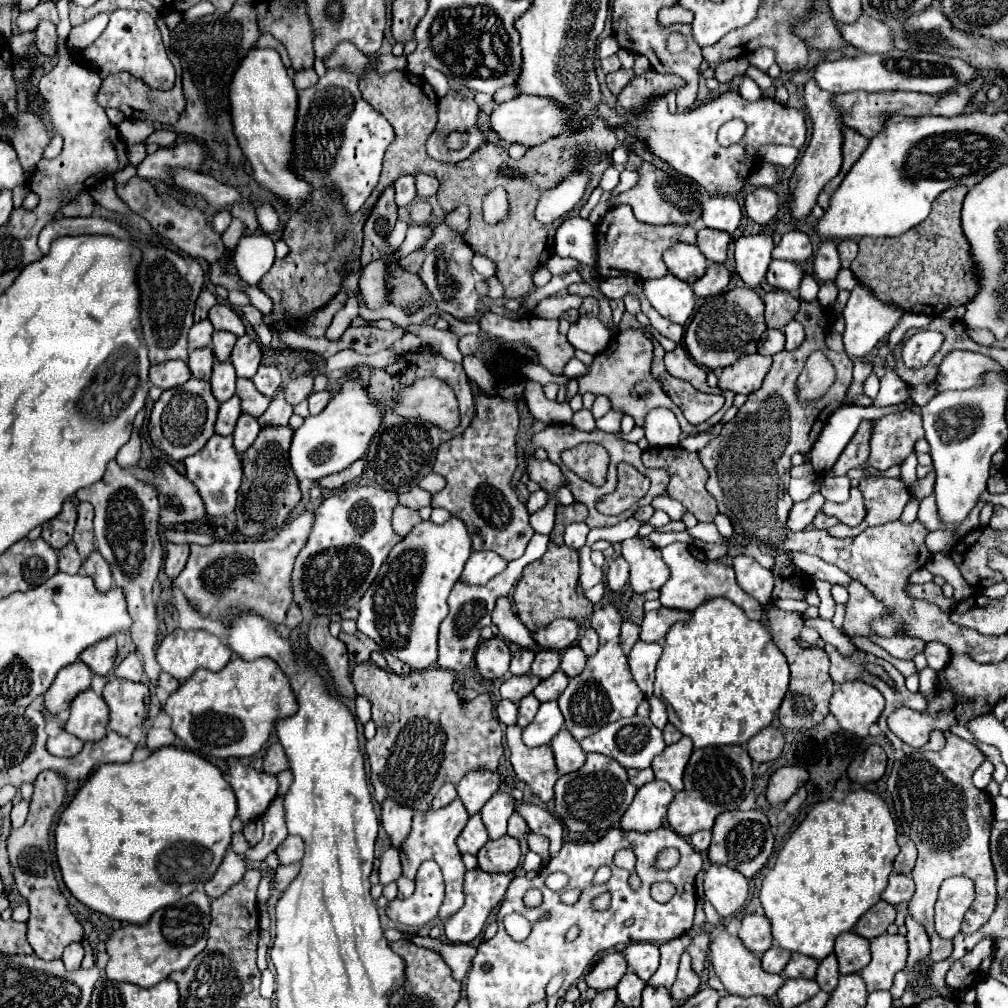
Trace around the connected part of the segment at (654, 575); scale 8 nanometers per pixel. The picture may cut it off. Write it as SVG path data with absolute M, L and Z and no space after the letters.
M632 537L622 541L622 555L630 563L630 587L644 595L650 589L660 589L668 581L668 567L660 557L660 549L648 537Z

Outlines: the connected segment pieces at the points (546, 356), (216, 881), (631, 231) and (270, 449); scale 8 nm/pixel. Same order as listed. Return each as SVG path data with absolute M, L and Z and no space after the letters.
M492 311L482 315L482 331L486 331L490 335L488 341L500 343L504 347L502 341L526 341L530 347L534 347L540 355L540 363L542 367L546 367L550 373L554 375L562 375L564 365L574 357L574 347L568 343L566 335L558 333L559 322L556 319L538 319L538 317L518 317L518 319L506 319L502 315L496 315Z
M228 851L220 869L216 871L216 875L204 885L204 891L210 899L216 899L220 895L224 895L232 885L236 885L246 873L246 861L242 855Z
M628 205L612 207L602 223L598 225L598 273L602 277L612 277L614 271L632 273L634 279L652 279L652 277L664 277L668 273L662 253L672 247L678 241L694 243L696 241L696 229L692 225L648 225L634 217L632 209Z
M264 427L254 445L242 455L242 485L236 505L236 527L242 535L258 539L266 531L278 529L288 521L290 511L300 501L298 479L290 467L290 443L292 429L286 427Z

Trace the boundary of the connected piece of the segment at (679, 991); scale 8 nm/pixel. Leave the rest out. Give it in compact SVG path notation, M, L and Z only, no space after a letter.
M684 953L680 957L680 967L678 967L676 981L670 987L670 995L676 1001L686 1001L688 997L692 997L698 991L698 987L700 987L700 977L696 973L692 973L690 957L688 957L688 953Z

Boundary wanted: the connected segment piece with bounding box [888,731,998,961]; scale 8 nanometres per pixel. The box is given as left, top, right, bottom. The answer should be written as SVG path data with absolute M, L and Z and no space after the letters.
M944 731L946 745L940 751L914 751L900 761L894 761L892 773L888 777L888 791L894 801L894 811L900 821L904 835L908 835L916 849L918 861L912 869L912 879L916 883L916 893L908 903L908 915L924 925L932 943L932 961L942 961L952 953L952 941L944 941L934 931L934 903L938 889L944 879L952 875L972 877L976 883L976 899L962 919L962 931L974 933L994 913L996 907L996 873L990 859L990 825L994 821L990 795L972 785L972 775L984 761L982 751L950 733Z

